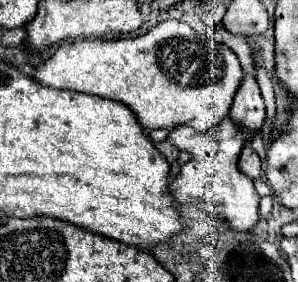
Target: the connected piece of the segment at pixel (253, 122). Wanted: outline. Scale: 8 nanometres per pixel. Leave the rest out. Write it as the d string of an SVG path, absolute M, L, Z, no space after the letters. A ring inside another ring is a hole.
M250 73L244 75L244 83L240 83L234 95L230 117L234 123L246 129L252 129L256 133L260 131L266 117L266 109L264 109L264 99L262 99L262 93L254 75Z

